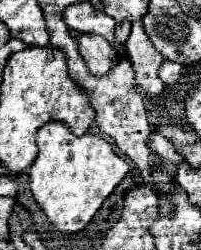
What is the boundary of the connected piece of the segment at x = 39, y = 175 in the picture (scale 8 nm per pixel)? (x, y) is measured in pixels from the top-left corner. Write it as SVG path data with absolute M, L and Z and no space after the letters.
M49 122L37 132L39 156L27 168L31 192L49 222L61 234L81 232L97 214L103 200L129 172L129 164L117 156L111 144L95 134L75 138L61 122Z

